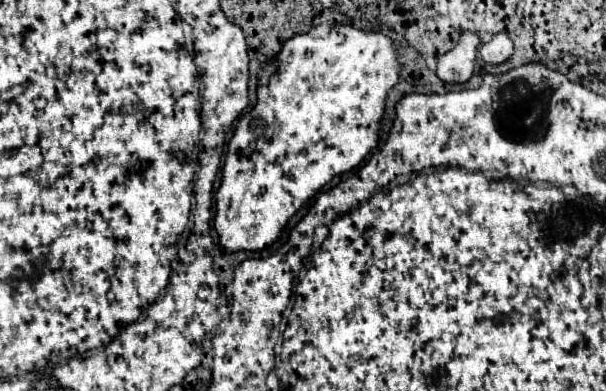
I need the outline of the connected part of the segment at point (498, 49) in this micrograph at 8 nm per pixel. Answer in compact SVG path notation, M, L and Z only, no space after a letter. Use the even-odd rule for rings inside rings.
M500 33L500 35L494 35L490 41L482 43L478 53L480 57L486 61L486 63L492 63L492 65L498 65L498 63L504 63L506 59L510 59L514 47L512 47L512 41L508 35Z

